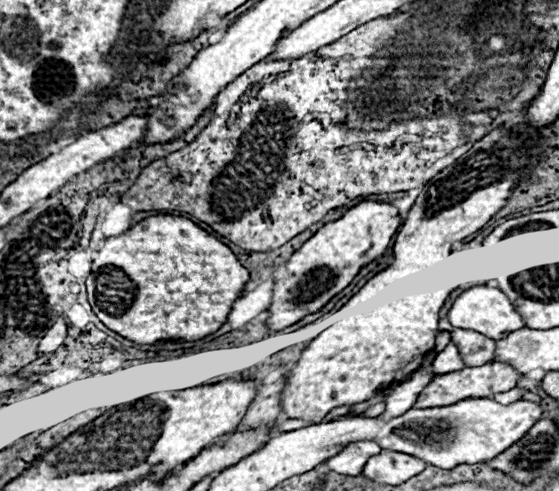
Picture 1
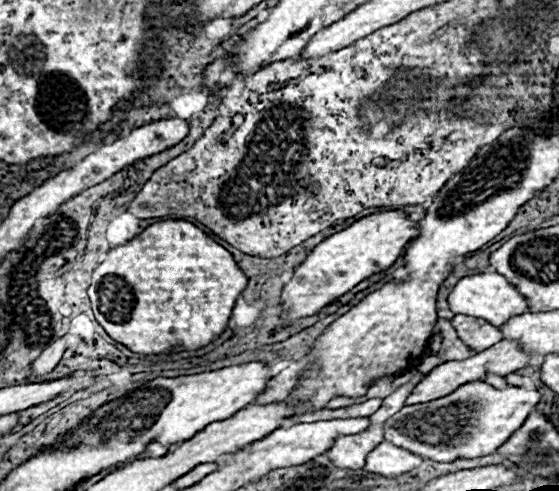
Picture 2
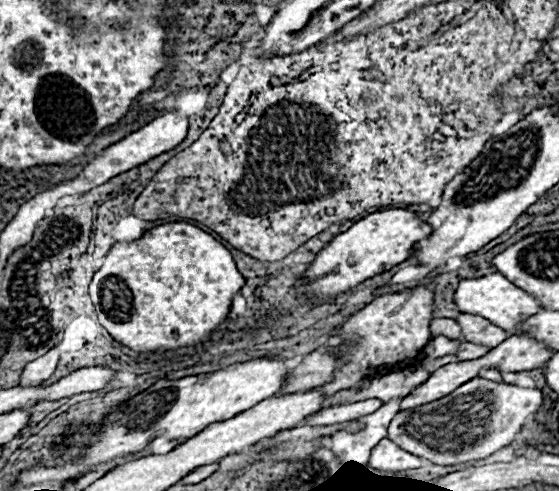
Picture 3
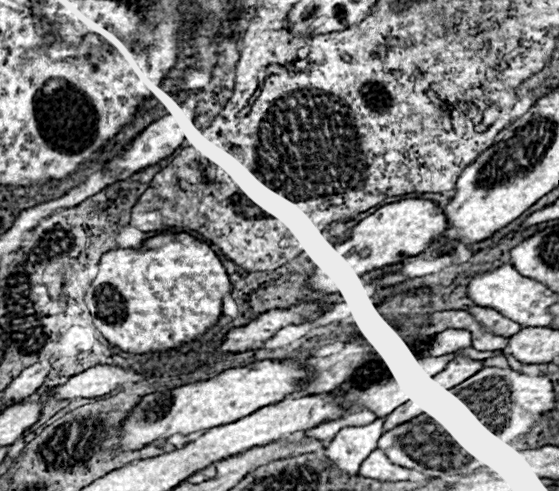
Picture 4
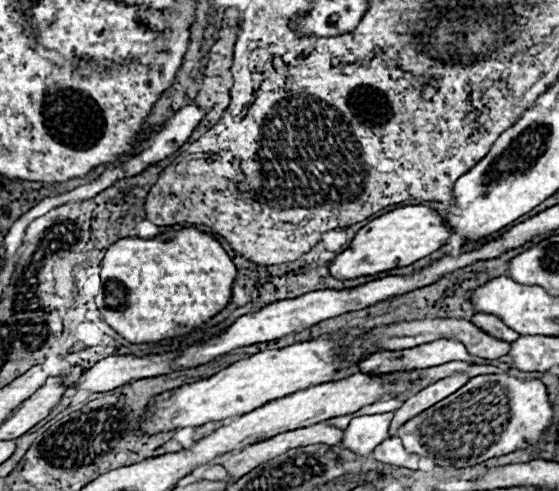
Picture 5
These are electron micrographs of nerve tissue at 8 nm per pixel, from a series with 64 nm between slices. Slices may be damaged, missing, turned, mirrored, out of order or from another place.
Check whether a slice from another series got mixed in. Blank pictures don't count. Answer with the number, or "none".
none

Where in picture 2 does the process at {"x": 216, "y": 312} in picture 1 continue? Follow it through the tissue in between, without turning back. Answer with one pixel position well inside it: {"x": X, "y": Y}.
{"x": 172, "y": 290}

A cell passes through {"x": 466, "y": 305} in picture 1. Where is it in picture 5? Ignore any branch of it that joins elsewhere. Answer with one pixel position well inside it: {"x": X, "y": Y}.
{"x": 530, "y": 310}

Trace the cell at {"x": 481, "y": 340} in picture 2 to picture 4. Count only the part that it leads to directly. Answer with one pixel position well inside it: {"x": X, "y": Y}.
{"x": 497, "y": 323}

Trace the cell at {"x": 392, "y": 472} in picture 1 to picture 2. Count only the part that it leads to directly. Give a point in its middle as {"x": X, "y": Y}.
{"x": 387, "y": 460}

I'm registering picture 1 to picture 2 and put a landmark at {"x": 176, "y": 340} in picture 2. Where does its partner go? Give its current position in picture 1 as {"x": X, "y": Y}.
{"x": 173, "y": 330}

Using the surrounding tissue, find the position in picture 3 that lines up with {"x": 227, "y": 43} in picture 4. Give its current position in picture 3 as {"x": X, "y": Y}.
{"x": 222, "y": 48}

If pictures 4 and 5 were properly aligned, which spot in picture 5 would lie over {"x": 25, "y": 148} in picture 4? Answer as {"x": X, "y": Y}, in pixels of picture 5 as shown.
{"x": 31, "y": 142}

